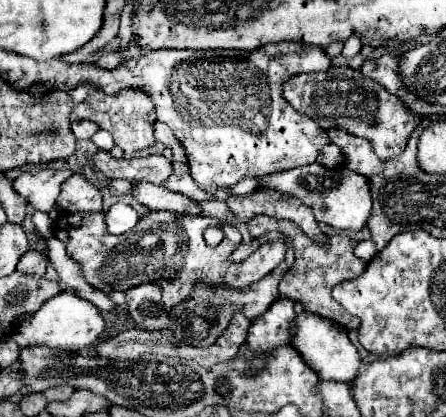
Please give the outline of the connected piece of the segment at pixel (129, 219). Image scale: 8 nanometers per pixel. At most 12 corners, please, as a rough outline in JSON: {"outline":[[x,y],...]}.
{"outline":[[126,203],[106,211],[112,235],[128,233],[140,221],[134,207]]}

